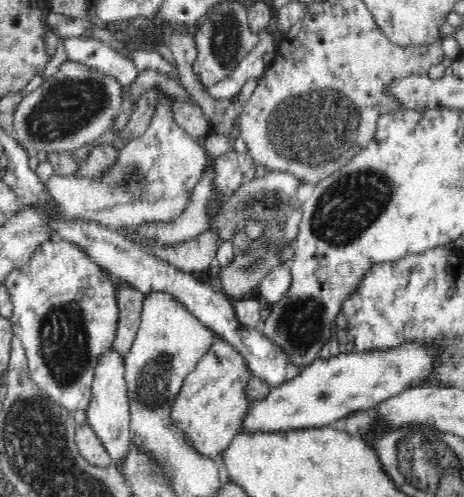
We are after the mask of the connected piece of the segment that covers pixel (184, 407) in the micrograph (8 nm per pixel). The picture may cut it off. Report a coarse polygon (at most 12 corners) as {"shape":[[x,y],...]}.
{"shape":[[212,344],[168,421],[216,462],[247,412],[246,361]]}

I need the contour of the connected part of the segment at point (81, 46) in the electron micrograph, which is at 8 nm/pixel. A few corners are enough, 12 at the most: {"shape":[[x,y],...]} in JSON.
{"shape":[[63,38],[67,58],[129,86],[140,70],[102,39]]}

